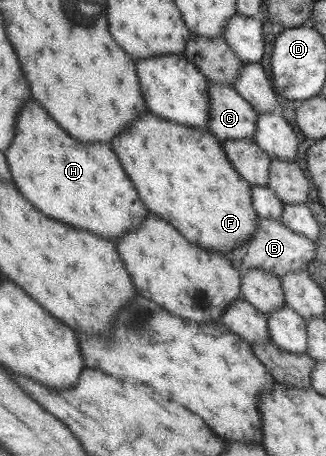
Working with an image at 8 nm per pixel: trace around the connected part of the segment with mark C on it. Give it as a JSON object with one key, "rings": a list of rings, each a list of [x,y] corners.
{"rings":[[[208,83],[207,85],[207,112],[209,133],[222,143],[231,139],[249,139],[255,133],[256,111],[229,85],[221,83]]]}

